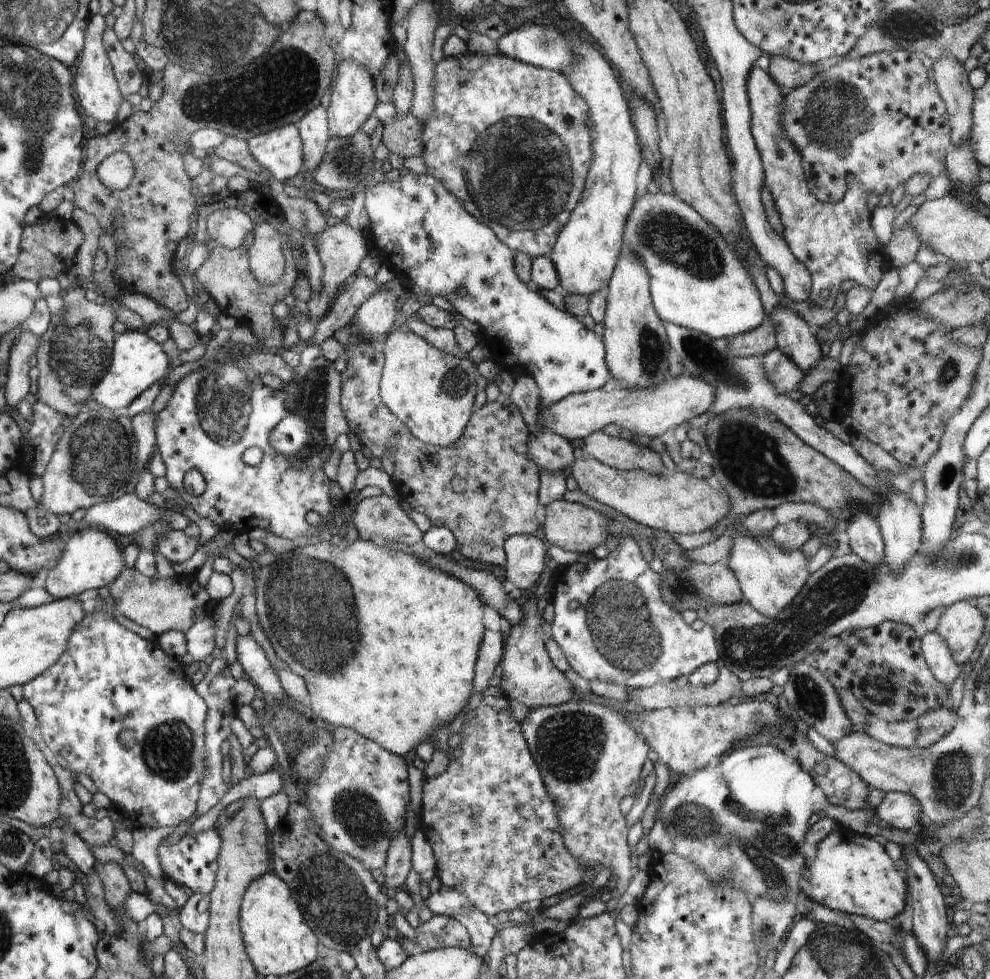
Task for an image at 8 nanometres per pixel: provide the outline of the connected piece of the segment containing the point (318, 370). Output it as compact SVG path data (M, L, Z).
M308 343L301 353L301 363L293 368L293 376L282 390L286 392L289 415L274 427L269 434L269 443L272 449L287 457L300 453L312 468L327 469L332 461L332 445L340 434L347 434L349 428L341 407L343 374L322 354L321 345Z

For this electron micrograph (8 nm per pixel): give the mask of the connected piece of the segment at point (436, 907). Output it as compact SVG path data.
M442 886L438 892L431 892L424 899L424 904L432 914L446 915L465 925L472 938L471 952L486 958L486 954L489 954L488 944L497 935L496 930L486 915L474 907L464 893L454 887Z

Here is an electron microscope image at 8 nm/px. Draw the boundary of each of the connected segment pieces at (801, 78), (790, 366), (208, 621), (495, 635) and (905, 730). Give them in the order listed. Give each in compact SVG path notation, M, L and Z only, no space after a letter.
M769 56L769 59L768 74L776 81L782 96L786 96L793 88L804 84L814 76L814 65L803 65L781 56Z
M775 348L767 352L763 357L763 365L768 380L778 389L778 392L786 394L792 390L798 390L798 384L806 373L803 373L780 349Z
M213 616L195 622L185 633L187 652L195 661L217 655Z
M486 629L478 651L472 694L483 693L489 687L488 682L494 676L494 668L500 664L504 643L501 631Z
M871 716L862 730L888 746L912 748L917 742L919 724L917 720L889 723Z

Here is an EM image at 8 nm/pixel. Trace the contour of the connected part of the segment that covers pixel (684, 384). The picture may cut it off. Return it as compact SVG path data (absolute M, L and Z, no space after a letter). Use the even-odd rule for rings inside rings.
M684 373L680 377L668 376L655 389L645 391L620 388L612 392L604 389L570 393L549 404L541 414L543 426L566 441L582 440L593 432L602 431L606 424L617 424L622 430L630 430L634 435L659 437L671 426L692 421L706 413L714 402L715 390L710 383Z

